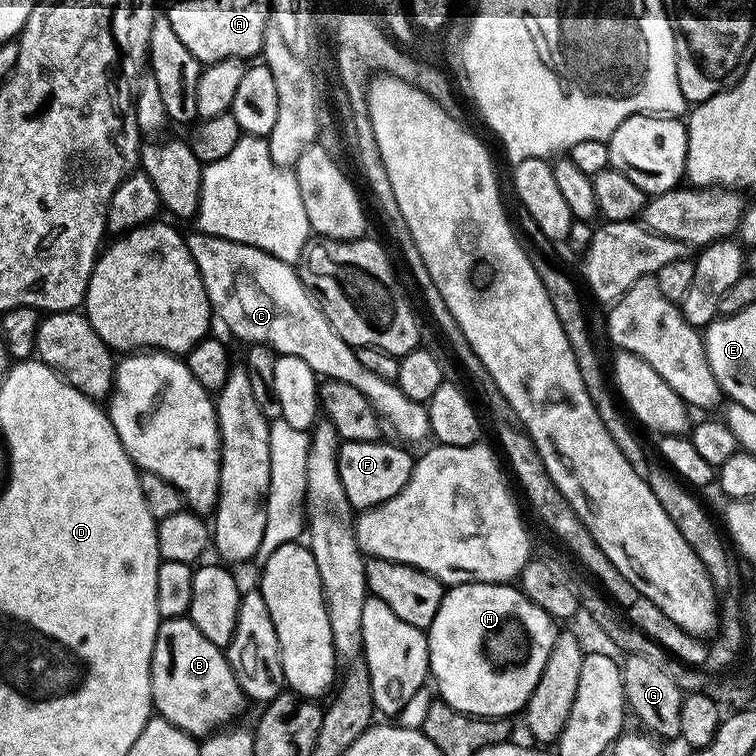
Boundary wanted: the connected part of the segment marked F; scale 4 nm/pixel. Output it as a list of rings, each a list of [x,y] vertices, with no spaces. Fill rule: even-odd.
[[[383,439],[370,442],[346,440],[341,443],[340,452],[336,456],[338,458],[338,478],[342,478],[342,490],[353,509],[377,508],[382,502],[398,495],[412,477],[414,456],[408,453],[411,451],[396,442],[384,443]]]

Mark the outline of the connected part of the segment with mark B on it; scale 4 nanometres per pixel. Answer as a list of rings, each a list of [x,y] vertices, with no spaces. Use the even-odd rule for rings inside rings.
[[[179,616],[173,620],[161,619],[152,651],[152,707],[155,715],[169,720],[175,728],[197,738],[211,736],[231,725],[232,720],[246,705],[244,691],[238,686],[238,678],[230,666],[225,649],[214,646],[191,620]]]

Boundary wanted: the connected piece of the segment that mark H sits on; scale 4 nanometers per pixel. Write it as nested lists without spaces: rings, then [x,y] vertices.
[[[515,583],[503,584],[453,584],[447,589],[442,598],[442,606],[438,606],[438,614],[434,614],[434,622],[426,629],[428,637],[428,666],[435,691],[439,699],[443,700],[454,710],[465,712],[468,716],[506,716],[511,717],[512,712],[519,713],[527,704],[530,694],[534,694],[534,686],[538,686],[538,678],[542,678],[542,670],[546,670],[546,658],[550,658],[550,650],[554,650],[554,642],[558,635],[557,621],[553,620],[542,606],[534,606],[530,598],[521,592]]]

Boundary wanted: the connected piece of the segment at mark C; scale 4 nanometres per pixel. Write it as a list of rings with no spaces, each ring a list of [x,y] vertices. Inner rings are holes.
[[[199,230],[187,233],[186,239],[190,254],[194,258],[194,266],[198,266],[198,274],[206,286],[208,300],[212,303],[213,317],[226,322],[226,326],[230,326],[232,335],[237,341],[245,340],[245,345],[248,346],[265,344],[279,355],[302,358],[306,366],[314,369],[317,377],[346,382],[346,386],[354,386],[354,390],[362,390],[362,394],[366,394],[370,406],[381,421],[387,427],[388,424],[392,427],[393,434],[397,436],[393,437],[397,441],[413,446],[412,444],[420,444],[424,439],[429,439],[432,427],[427,407],[419,400],[406,398],[406,394],[402,394],[402,390],[395,382],[378,378],[378,374],[366,370],[366,366],[358,362],[356,349],[341,338],[338,330],[334,330],[334,326],[330,326],[326,314],[320,309],[316,299],[308,291],[308,287],[300,280],[299,271],[291,263],[280,261],[272,257],[269,252],[256,249],[254,246],[228,241],[222,237],[208,236],[207,233]]]

